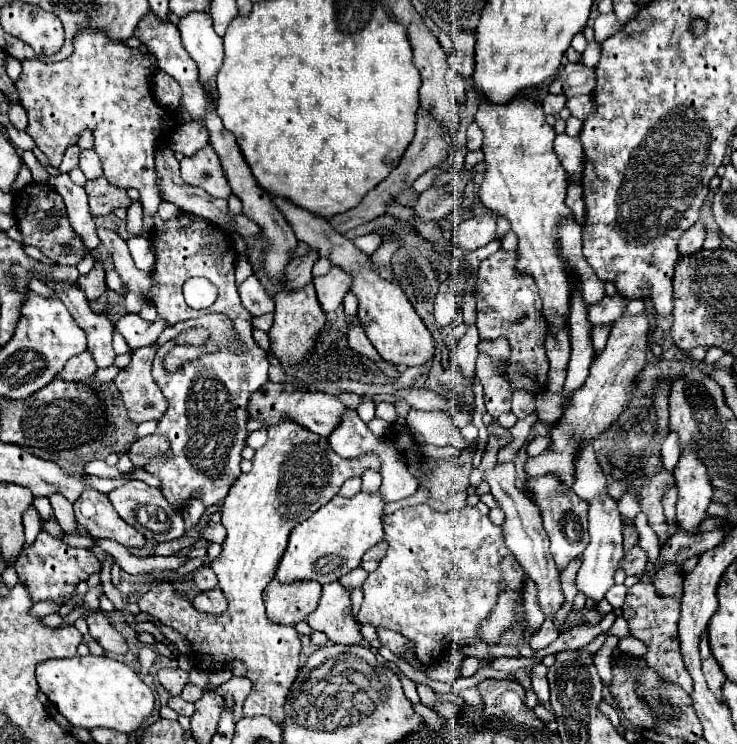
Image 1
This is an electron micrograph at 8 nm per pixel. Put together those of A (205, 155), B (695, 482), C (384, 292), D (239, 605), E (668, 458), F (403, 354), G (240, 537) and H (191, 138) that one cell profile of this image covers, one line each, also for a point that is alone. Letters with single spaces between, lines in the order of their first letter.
A
B
C F
D G
E
H

